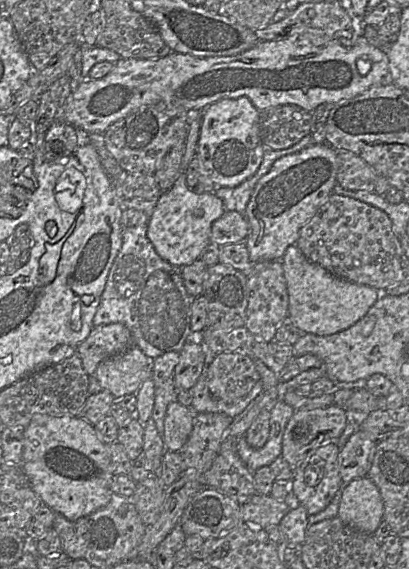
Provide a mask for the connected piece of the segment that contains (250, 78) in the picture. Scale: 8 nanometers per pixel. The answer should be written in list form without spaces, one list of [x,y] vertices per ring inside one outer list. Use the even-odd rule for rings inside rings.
[[[359,36],[352,46],[343,46],[339,40],[335,39],[326,44],[325,46],[307,46],[302,45],[297,39],[279,39],[270,41],[258,41],[250,49],[235,55],[229,56],[210,56],[210,57],[196,57],[191,54],[183,54],[178,52],[171,52],[165,57],[158,59],[135,59],[135,58],[120,58],[115,64],[113,69],[103,78],[100,79],[83,79],[77,84],[74,84],[71,94],[66,99],[63,106],[58,106],[57,120],[64,121],[77,130],[84,131],[85,133],[104,133],[110,125],[134,113],[141,107],[152,105],[165,105],[182,107],[185,110],[204,110],[209,105],[222,100],[230,98],[238,98],[245,96],[250,99],[253,105],[259,110],[263,111],[268,108],[278,107],[281,105],[294,105],[301,107],[307,111],[313,111],[318,105],[322,103],[337,103],[344,99],[353,98],[369,88],[382,84],[389,80],[389,58],[383,49],[373,46],[368,42],[365,36]],[[364,58],[370,62],[370,70],[366,75],[361,75],[356,68],[356,61]]]

